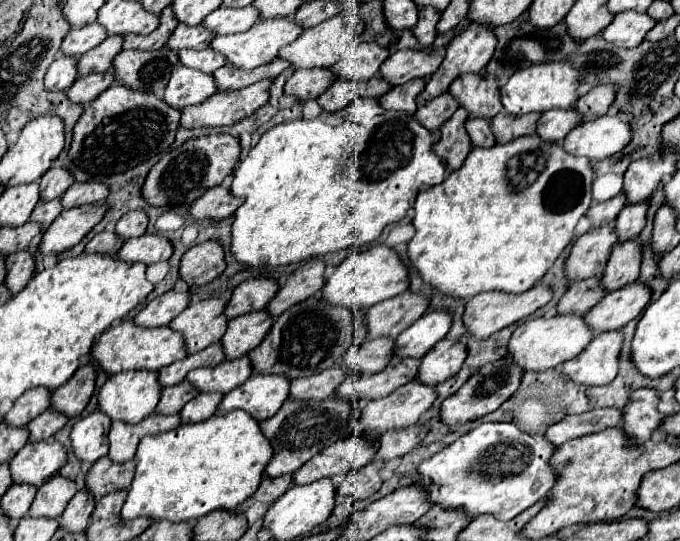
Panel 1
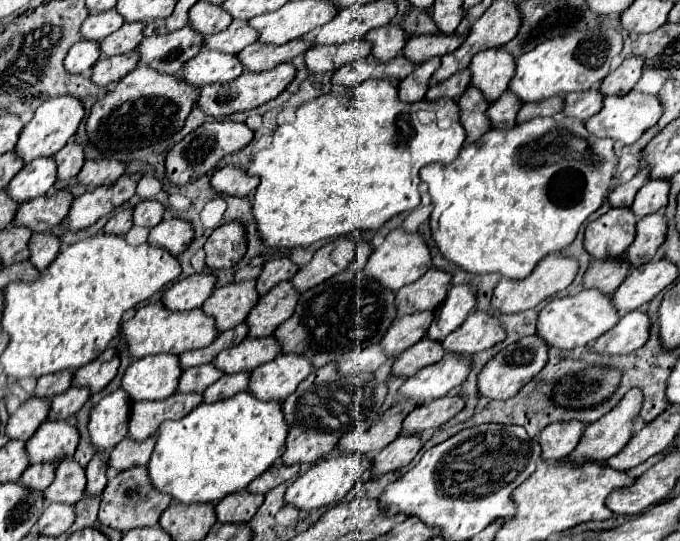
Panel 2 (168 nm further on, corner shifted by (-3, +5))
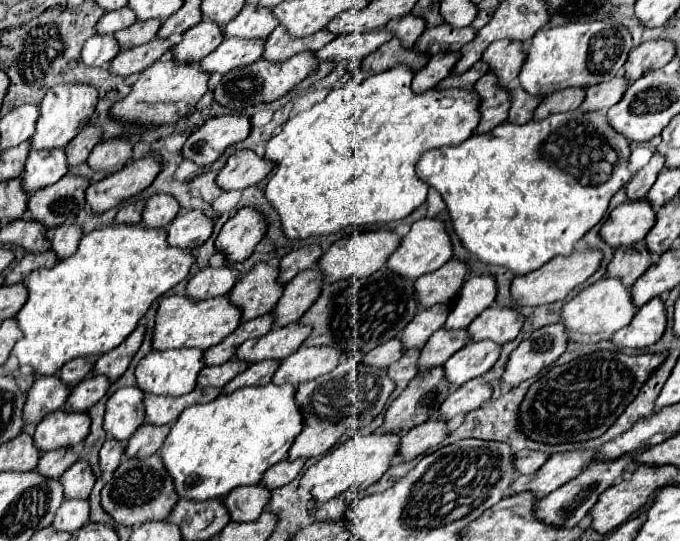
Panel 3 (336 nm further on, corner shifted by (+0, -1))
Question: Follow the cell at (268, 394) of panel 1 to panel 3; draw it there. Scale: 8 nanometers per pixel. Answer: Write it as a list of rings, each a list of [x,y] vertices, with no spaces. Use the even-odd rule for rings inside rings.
[[[299,347],[293,355],[285,357],[277,371],[271,377],[271,383],[277,385],[301,385],[305,381],[317,379],[325,373],[329,373],[339,363],[341,353],[337,349],[329,347]]]

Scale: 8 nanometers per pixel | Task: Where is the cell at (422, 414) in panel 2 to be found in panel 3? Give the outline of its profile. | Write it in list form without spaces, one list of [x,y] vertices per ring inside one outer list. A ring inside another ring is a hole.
[[[481,379],[467,381],[439,405],[437,419],[449,421],[457,413],[469,413],[473,409],[479,409],[481,403],[487,401],[489,397],[491,397],[491,387],[487,383],[483,383]]]

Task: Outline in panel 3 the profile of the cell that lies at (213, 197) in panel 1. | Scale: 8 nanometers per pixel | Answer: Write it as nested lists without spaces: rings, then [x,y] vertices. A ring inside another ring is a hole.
[[[237,151],[229,157],[225,167],[217,175],[217,185],[221,189],[247,189],[257,185],[273,171],[273,165],[253,151]]]

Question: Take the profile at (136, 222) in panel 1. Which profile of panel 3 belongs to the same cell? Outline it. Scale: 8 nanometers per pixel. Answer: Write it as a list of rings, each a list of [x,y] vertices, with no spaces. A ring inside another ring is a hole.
[[[155,195],[147,199],[141,213],[141,225],[145,229],[165,229],[179,213],[179,203],[171,195]]]

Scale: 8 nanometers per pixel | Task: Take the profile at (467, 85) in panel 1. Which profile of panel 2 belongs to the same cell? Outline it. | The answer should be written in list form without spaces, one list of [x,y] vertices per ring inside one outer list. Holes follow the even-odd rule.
[[[502,47],[484,49],[474,55],[470,71],[472,83],[476,83],[476,87],[480,87],[490,101],[496,101],[498,95],[508,89],[508,83],[516,71],[516,63],[514,57]]]

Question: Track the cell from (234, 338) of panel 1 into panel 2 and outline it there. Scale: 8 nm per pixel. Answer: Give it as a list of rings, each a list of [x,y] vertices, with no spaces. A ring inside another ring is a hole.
[[[284,281],[276,285],[270,293],[260,297],[258,305],[248,315],[246,323],[250,327],[250,337],[268,337],[276,331],[276,327],[286,321],[300,299],[300,293],[294,289],[292,281]]]

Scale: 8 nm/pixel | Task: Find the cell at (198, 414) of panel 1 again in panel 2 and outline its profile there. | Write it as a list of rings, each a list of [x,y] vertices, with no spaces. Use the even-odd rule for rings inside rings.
[[[240,371],[234,375],[222,375],[212,387],[208,387],[204,391],[204,401],[214,403],[214,401],[220,401],[224,397],[232,397],[240,391],[246,391],[248,381],[250,381],[250,371]]]

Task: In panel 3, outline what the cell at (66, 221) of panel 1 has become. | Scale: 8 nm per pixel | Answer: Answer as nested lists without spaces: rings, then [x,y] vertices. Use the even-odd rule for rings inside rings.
[[[151,155],[129,161],[121,171],[91,183],[85,193],[85,201],[91,209],[91,213],[105,213],[123,201],[139,195],[143,189],[147,189],[157,173],[161,171],[161,163]]]

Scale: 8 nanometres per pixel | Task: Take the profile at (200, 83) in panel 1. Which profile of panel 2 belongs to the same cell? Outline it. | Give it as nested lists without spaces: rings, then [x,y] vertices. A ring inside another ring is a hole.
[[[200,51],[194,59],[190,59],[184,69],[180,79],[204,87],[212,85],[218,81],[232,81],[244,71],[242,63],[238,61],[238,55],[222,53],[222,51]]]

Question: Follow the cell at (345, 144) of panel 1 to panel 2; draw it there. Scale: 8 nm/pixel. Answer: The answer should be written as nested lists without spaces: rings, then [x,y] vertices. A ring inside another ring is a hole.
[[[390,79],[360,81],[354,87],[344,87],[300,105],[294,123],[280,125],[272,143],[258,151],[248,167],[250,175],[260,177],[252,213],[262,231],[262,241],[268,247],[308,247],[322,239],[350,235],[356,229],[382,227],[390,217],[420,205],[420,167],[432,161],[448,163],[448,159],[458,155],[464,139],[466,131],[454,99],[402,103],[398,99],[398,83]],[[426,111],[430,111],[430,117],[422,119]]]

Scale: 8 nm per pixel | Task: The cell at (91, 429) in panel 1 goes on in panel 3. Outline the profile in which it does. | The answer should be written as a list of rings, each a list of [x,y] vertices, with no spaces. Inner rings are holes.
[[[123,387],[115,391],[105,407],[105,417],[103,417],[103,431],[125,443],[137,427],[143,423],[143,391],[137,387]]]

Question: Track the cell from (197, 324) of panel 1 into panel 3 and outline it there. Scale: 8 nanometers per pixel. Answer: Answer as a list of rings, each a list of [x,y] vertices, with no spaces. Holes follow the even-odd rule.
[[[259,263],[231,289],[227,297],[241,311],[241,323],[265,315],[275,307],[283,293],[283,285],[277,283],[277,273],[275,267]]]

